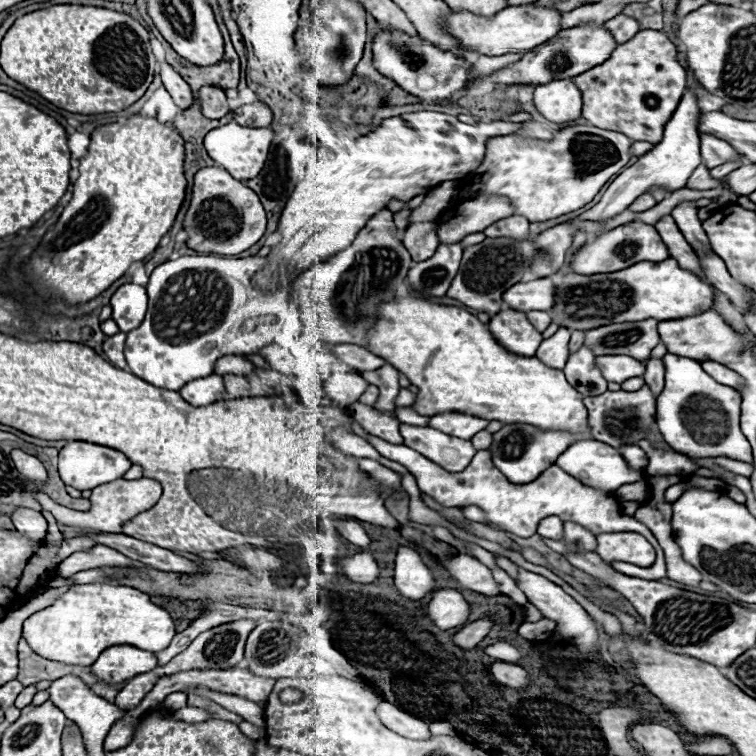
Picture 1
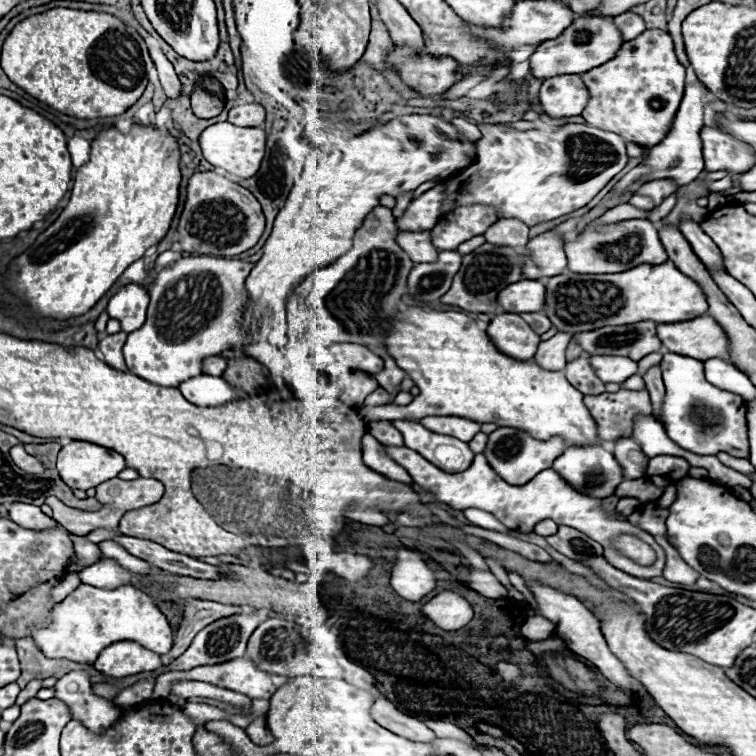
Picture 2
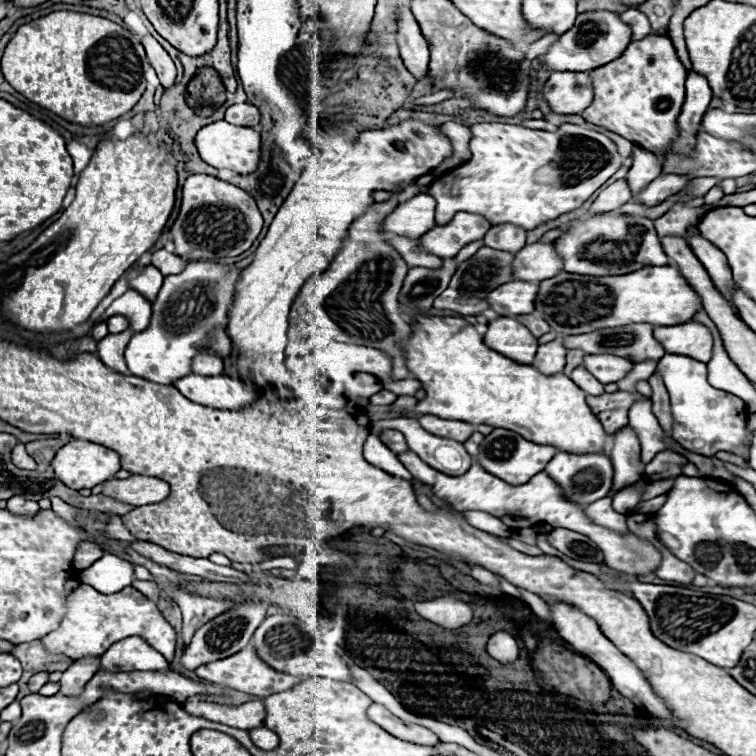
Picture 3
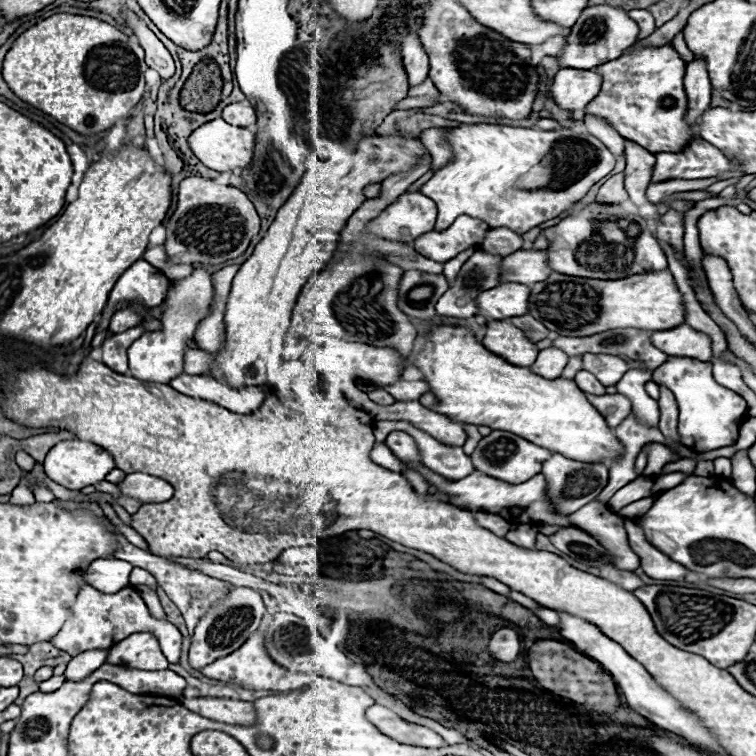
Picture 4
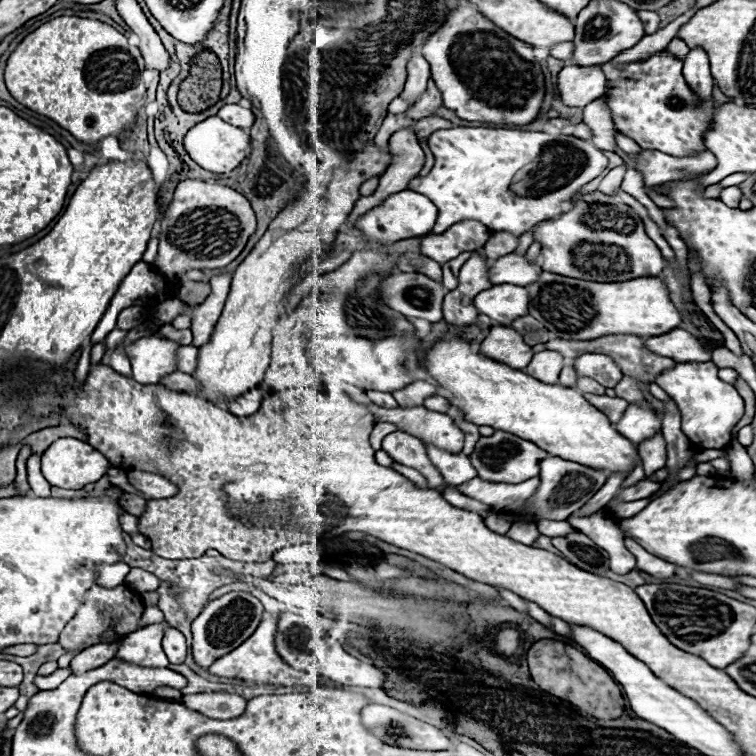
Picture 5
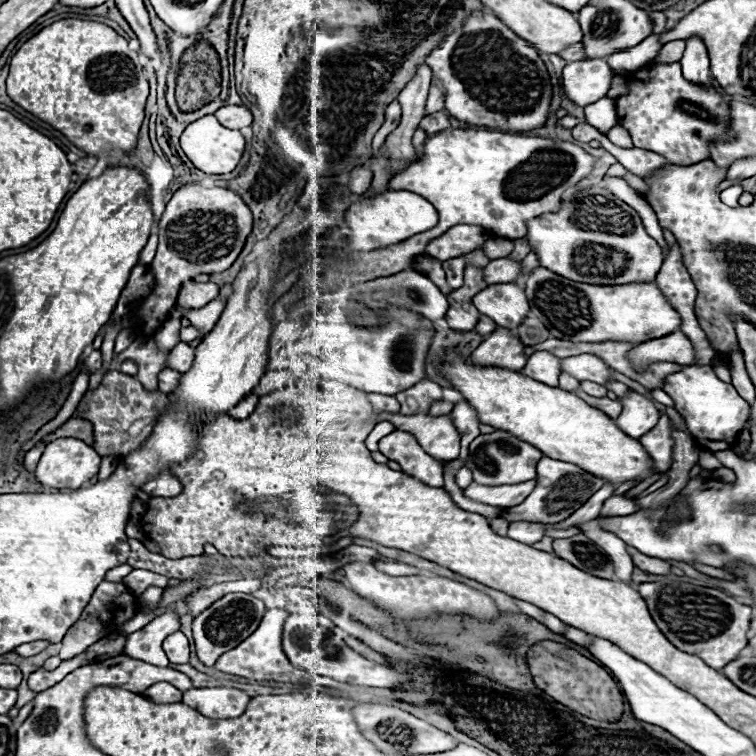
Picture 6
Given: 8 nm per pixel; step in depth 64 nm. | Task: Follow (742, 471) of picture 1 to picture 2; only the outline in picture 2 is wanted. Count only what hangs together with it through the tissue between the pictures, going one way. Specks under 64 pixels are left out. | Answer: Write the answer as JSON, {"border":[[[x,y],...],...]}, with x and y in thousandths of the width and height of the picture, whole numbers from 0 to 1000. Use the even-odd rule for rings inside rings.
{"border":[[[952,598],[950,606],[952,606],[955,614],[960,614],[963,619],[971,619],[971,622],[976,622],[976,624],[981,624],[981,627],[992,627],[992,624],[997,624],[995,614],[992,614],[989,608],[984,608],[984,606],[971,606],[971,603],[960,601],[960,598]]]}

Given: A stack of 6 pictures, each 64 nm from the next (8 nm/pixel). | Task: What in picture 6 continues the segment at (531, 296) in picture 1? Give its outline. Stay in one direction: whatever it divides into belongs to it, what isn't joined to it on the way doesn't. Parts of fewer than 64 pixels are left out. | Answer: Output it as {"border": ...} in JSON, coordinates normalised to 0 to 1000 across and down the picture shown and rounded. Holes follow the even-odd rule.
{"border":[[[651,376],[627,394],[635,415],[651,421],[656,431],[683,437],[696,421],[701,405],[693,384],[683,376]]]}

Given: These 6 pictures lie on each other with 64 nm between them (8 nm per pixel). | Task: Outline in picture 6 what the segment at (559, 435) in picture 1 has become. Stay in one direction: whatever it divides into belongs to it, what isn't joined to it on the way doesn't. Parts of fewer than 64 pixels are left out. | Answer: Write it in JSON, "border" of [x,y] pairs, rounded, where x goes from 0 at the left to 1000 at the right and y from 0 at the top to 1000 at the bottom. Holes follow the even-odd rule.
{"border":[[[653,569],[651,574],[635,574],[619,590],[616,614],[627,627],[627,635],[640,643],[661,643],[661,640],[688,640],[693,635],[709,632],[709,614],[717,606],[717,598],[704,587],[685,582],[680,574],[667,569]]]}

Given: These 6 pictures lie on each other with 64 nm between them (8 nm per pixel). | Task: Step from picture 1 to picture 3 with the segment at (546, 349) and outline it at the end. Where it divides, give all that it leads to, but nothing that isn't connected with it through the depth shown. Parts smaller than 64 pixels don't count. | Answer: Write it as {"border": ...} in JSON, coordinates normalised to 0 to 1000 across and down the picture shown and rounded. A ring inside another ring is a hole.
{"border":[[[735,447],[720,458],[712,458],[712,468],[706,474],[706,487],[717,495],[738,495],[749,484],[749,460],[743,458],[743,447]]]}

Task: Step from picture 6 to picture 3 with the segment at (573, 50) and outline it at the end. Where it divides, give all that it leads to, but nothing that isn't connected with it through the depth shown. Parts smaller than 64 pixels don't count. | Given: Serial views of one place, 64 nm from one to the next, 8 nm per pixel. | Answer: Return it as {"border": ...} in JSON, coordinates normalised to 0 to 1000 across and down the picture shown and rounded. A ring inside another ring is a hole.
{"border":[[[725,45],[717,49],[714,53],[700,58],[697,66],[693,69],[693,78],[705,79],[713,73],[721,71],[726,62],[739,52],[739,46]]]}

